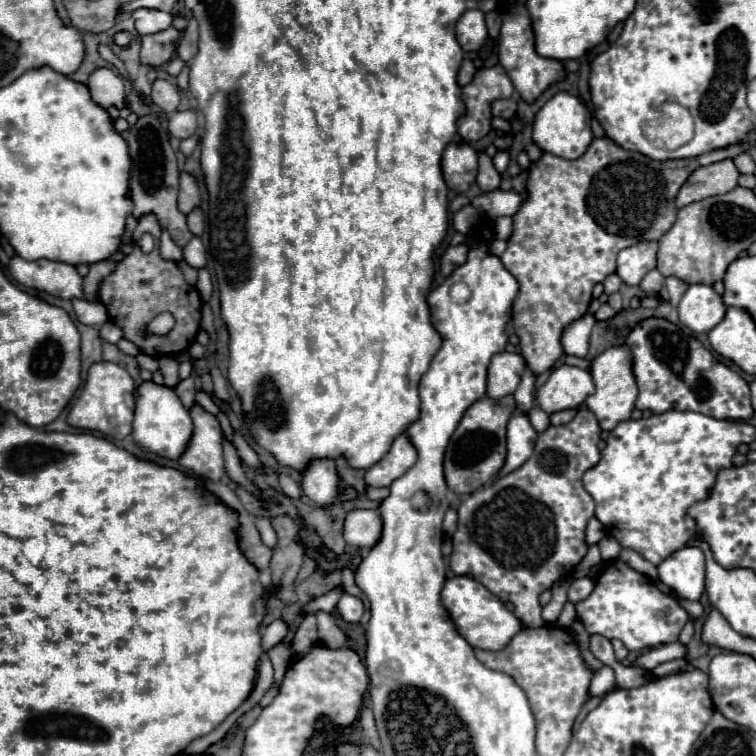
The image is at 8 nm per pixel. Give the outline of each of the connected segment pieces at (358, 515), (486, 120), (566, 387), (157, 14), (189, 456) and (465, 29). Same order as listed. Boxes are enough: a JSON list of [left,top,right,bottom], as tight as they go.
[[343,510,383,548],[459,64,513,142],[535,364,595,414],[133,8,173,36],[179,404,225,482],[455,8,487,52]]

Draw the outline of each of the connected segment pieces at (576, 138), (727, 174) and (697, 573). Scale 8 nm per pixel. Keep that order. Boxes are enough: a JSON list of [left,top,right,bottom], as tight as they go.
[[533,92,593,158],[675,160,739,208],[659,546,705,600]]

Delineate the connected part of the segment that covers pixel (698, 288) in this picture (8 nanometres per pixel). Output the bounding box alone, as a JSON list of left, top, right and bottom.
[679,284,727,332]

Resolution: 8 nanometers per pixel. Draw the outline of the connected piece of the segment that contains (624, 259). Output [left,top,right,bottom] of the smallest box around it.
[617,242,657,286]

